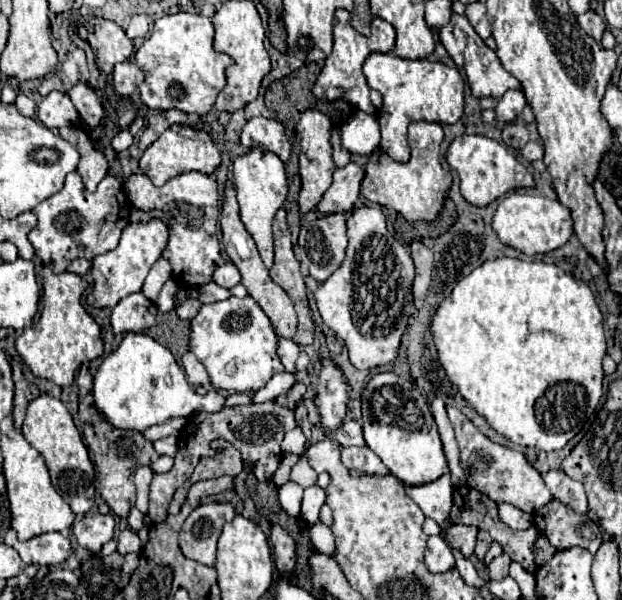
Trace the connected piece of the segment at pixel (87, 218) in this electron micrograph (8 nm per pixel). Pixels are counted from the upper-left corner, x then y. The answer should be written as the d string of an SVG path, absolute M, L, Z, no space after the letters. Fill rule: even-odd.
M69 173L65 187L53 197L39 203L33 213L37 215L37 227L29 233L29 241L35 247L35 255L53 273L63 273L71 261L83 257L93 259L117 247L123 227L129 223L129 207L121 187L121 181L107 175L95 193L89 193L79 173Z

